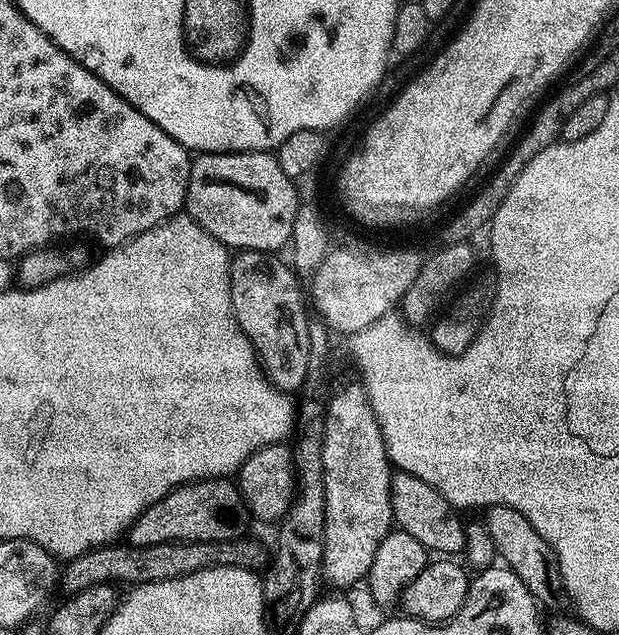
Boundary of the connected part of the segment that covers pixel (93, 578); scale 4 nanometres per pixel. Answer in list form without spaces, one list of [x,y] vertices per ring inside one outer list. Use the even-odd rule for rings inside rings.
[[[237,540],[226,542],[192,542],[175,543],[162,542],[158,545],[133,547],[123,543],[109,544],[107,547],[97,547],[92,551],[69,560],[58,577],[58,591],[61,596],[77,595],[82,589],[94,584],[119,583],[118,581],[135,585],[137,583],[152,583],[154,580],[176,579],[183,575],[206,567],[244,566],[249,570],[259,570],[265,566],[265,553],[254,541],[244,544]],[[264,563],[264,564],[263,564]],[[65,567],[65,569],[64,569]]]

